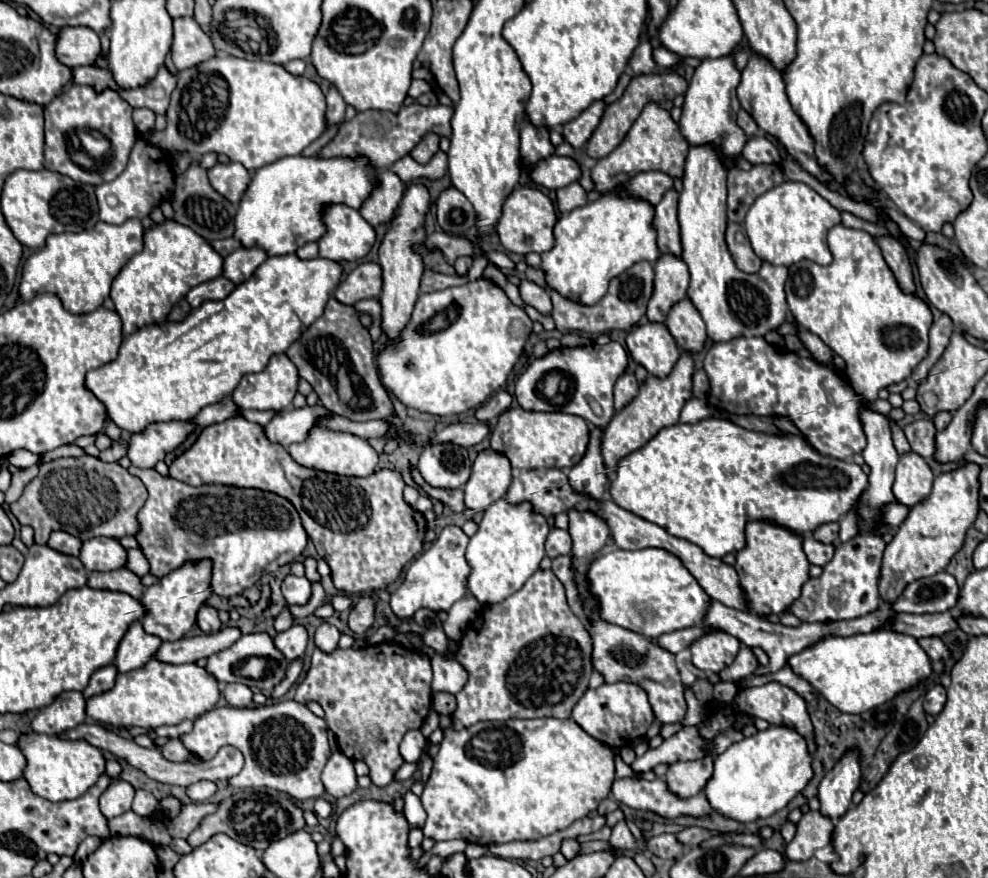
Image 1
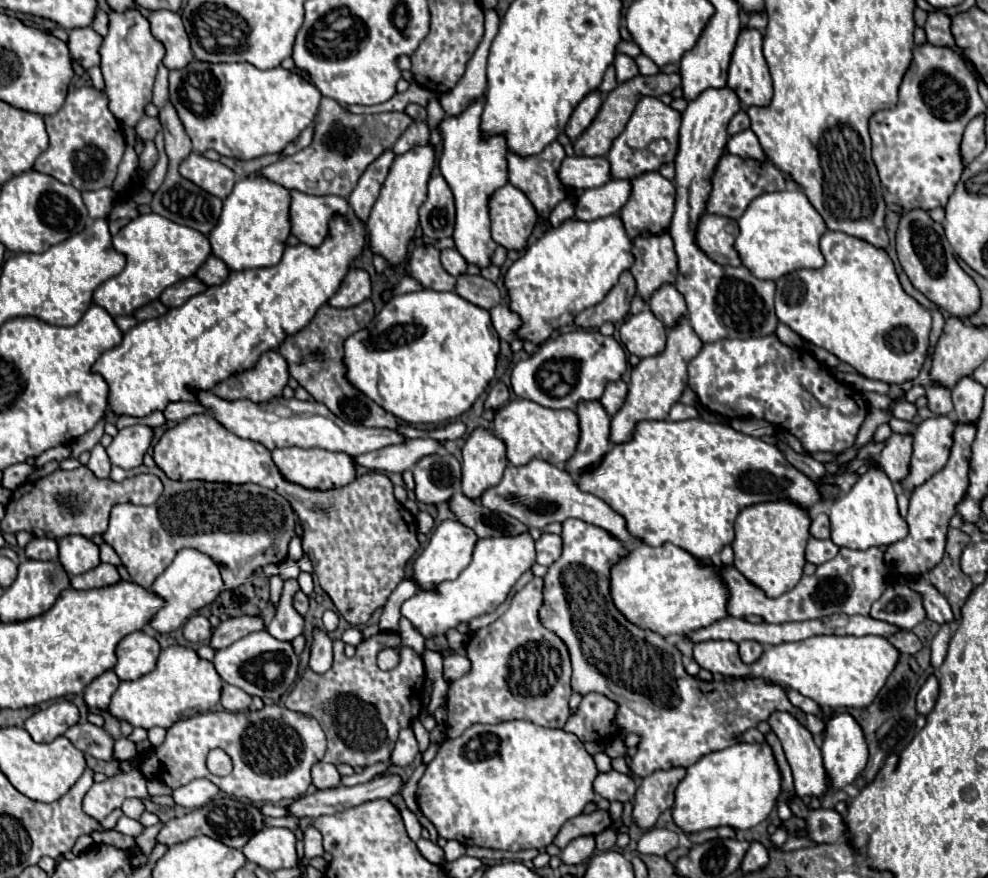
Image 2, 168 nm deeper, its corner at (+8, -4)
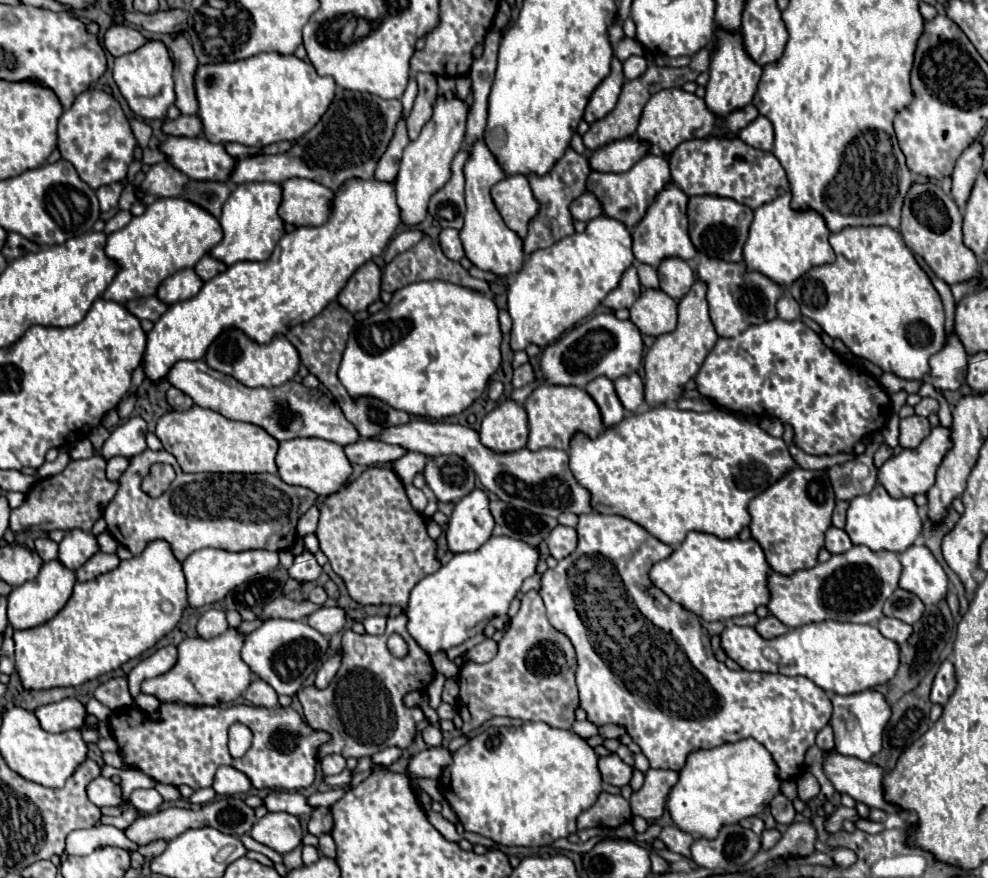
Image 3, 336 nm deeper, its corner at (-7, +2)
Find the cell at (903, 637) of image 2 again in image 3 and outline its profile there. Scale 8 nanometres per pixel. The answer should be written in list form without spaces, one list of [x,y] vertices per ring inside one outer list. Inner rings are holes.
[[[882,616],[882,618],[878,620],[878,630],[880,630],[886,638],[890,638],[890,640],[894,640],[894,642],[898,642],[898,644],[904,644],[904,642],[912,636],[912,626],[910,626],[910,624],[904,624],[902,620],[886,618],[886,616]]]

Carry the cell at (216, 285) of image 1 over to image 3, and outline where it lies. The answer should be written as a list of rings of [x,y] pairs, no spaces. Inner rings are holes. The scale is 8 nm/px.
[[[186,268],[186,270],[176,272],[168,280],[164,280],[156,294],[166,304],[176,304],[180,300],[188,300],[188,298],[196,296],[202,286],[204,286],[204,282],[200,280],[200,276],[192,268]]]

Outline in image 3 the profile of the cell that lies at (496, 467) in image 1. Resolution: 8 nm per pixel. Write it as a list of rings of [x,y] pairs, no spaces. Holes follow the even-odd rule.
[[[512,400],[502,402],[486,414],[480,426],[480,442],[494,452],[516,452],[526,446],[528,420],[522,406]]]

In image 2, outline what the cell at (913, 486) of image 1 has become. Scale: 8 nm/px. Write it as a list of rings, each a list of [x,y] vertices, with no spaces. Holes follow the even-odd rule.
[[[893,432],[879,454],[879,464],[883,466],[885,474],[891,482],[899,482],[909,472],[909,460],[913,454],[913,436],[911,434],[897,434]]]

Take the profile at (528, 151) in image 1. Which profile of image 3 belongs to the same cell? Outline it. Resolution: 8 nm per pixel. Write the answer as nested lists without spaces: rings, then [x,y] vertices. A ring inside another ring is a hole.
[[[572,148],[566,150],[566,154],[552,166],[552,170],[544,176],[538,174],[528,174],[528,182],[532,186],[532,192],[536,196],[536,200],[540,202],[540,212],[538,216],[532,220],[530,232],[524,238],[524,254],[532,254],[534,250],[540,248],[548,248],[554,242],[562,240],[564,236],[574,234],[574,226],[572,226],[572,214],[570,214],[570,204],[582,196],[586,192],[586,178],[590,176],[590,166],[588,160],[580,154],[576,154]]]

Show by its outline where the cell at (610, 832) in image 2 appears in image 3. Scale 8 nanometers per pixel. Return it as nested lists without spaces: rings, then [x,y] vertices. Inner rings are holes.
[[[648,770],[644,786],[640,792],[634,792],[630,798],[631,811],[634,816],[642,816],[648,822],[656,822],[664,816],[668,794],[678,780],[674,770]]]

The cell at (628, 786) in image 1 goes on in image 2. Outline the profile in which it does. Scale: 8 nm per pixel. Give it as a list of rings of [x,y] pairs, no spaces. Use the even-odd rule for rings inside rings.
[[[599,772],[595,782],[593,782],[593,788],[599,796],[607,798],[609,802],[613,800],[619,800],[619,802],[627,802],[627,800],[633,800],[635,796],[635,782],[627,776],[627,774],[621,774],[621,772]]]

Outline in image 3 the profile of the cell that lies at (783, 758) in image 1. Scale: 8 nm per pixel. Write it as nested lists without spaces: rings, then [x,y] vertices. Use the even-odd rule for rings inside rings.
[[[744,738],[712,750],[692,752],[680,770],[678,784],[668,794],[668,810],[680,830],[692,836],[712,838],[722,826],[764,812],[772,798],[780,794],[780,788],[782,780],[772,754],[760,742]]]

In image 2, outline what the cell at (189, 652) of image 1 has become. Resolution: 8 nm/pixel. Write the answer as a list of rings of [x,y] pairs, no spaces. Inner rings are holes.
[[[237,616],[237,618],[229,618],[229,620],[221,622],[213,630],[211,646],[215,650],[221,650],[221,648],[233,644],[235,640],[239,640],[239,638],[251,634],[251,632],[263,630],[263,628],[265,628],[265,624],[263,624],[261,616]]]

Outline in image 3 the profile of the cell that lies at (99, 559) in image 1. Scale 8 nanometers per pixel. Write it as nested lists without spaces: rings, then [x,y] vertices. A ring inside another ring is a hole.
[[[70,530],[64,540],[60,542],[60,556],[58,560],[62,564],[66,564],[72,570],[78,570],[80,566],[84,566],[96,552],[100,552],[98,548],[98,540],[92,532],[84,532],[84,530]]]

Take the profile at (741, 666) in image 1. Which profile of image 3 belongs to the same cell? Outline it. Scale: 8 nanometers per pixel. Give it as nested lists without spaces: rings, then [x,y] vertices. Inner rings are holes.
[[[766,616],[766,618],[762,618],[754,628],[756,628],[756,632],[758,632],[762,638],[766,638],[766,640],[770,640],[770,638],[778,638],[778,636],[782,636],[782,634],[788,632],[788,628],[786,628],[780,620],[776,620],[774,616]]]

